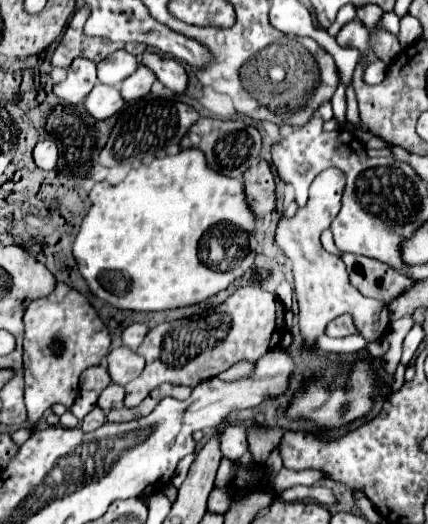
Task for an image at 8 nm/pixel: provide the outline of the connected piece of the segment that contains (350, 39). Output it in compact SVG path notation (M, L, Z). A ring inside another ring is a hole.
M358 18L346 22L346 24L340 28L340 32L336 34L336 42L338 42L340 46L358 48L362 56L368 52L368 38L370 38L368 28L366 28Z

